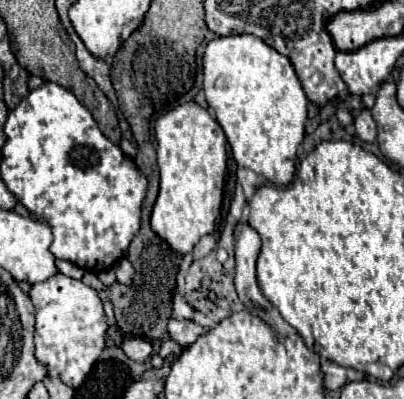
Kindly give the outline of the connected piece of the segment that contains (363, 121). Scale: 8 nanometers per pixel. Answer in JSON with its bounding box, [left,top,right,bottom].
[354,107,376,143]

